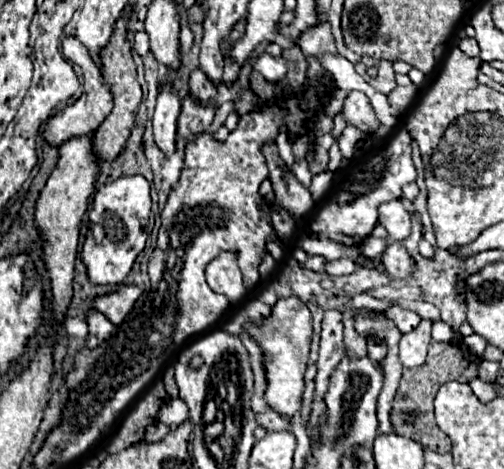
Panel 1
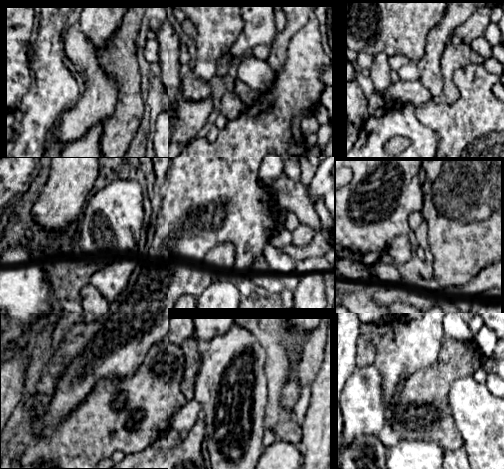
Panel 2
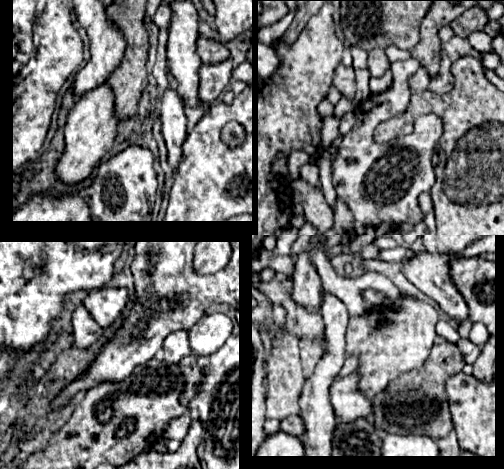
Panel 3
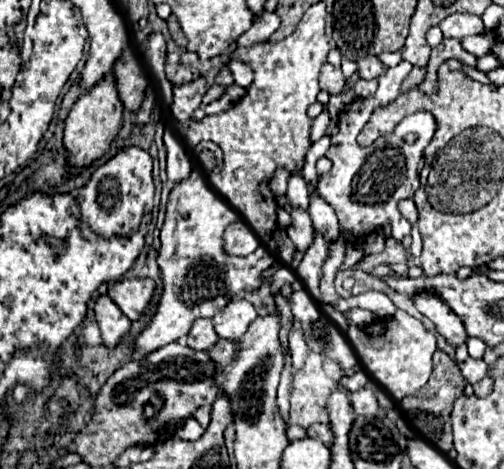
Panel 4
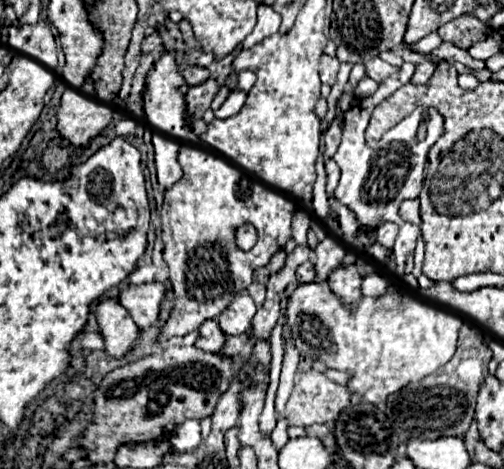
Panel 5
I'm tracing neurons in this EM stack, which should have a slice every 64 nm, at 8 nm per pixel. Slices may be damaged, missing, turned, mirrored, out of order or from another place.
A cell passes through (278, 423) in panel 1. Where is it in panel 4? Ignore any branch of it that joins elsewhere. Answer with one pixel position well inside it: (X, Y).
(322, 432)

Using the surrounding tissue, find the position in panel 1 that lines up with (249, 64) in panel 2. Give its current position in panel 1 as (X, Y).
(260, 57)

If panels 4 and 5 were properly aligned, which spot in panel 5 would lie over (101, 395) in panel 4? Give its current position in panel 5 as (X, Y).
(90, 396)

